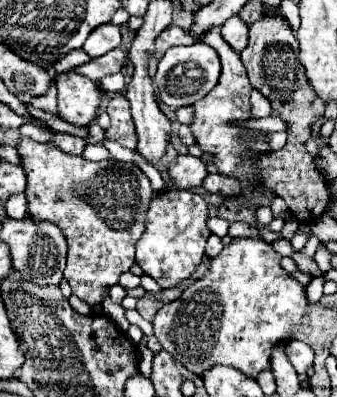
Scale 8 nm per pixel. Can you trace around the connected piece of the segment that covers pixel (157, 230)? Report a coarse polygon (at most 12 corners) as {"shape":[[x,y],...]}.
{"shape":[[192,191],[154,195],[136,263],[162,289],[204,257],[208,207]]}

